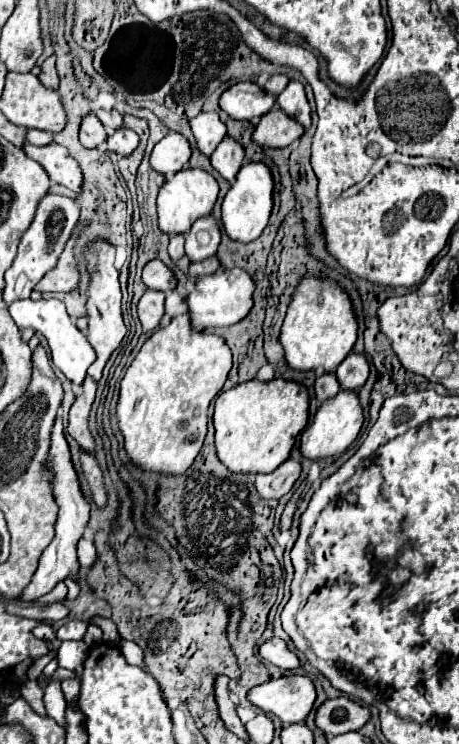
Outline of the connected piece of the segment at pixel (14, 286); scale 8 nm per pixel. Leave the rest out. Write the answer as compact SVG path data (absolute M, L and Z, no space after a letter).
M47 194L37 208L35 220L29 226L29 230L23 234L21 244L19 244L19 252L17 258L13 260L13 266L5 272L5 288L3 288L3 302L7 306L11 306L17 300L29 298L33 286L49 272L57 266L57 260L61 256L61 252L65 250L67 240L71 238L71 230L77 224L79 218L79 206L75 204L73 198L67 196L53 196Z

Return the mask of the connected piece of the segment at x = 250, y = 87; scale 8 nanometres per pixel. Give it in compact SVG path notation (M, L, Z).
M237 82L219 98L219 108L233 120L253 120L267 114L277 98L265 94L255 82Z

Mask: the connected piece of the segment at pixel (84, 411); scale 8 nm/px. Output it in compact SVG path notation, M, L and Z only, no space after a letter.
M85 378L83 384L81 384L83 392L75 398L71 410L69 410L69 434L77 440L77 444L87 450L87 452L93 452L95 450L95 442L93 442L93 436L87 428L87 422L89 422L89 410L91 410L91 404L95 400L95 390L97 390L97 384L93 378Z

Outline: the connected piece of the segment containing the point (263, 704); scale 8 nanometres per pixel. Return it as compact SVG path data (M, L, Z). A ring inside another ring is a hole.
M281 676L281 678L271 678L259 686L253 686L247 692L247 700L251 704L255 704L257 708L261 708L267 714L277 716L283 724L293 724L293 722L303 722L309 714L309 710L313 708L315 702L315 686L311 682L311 678L307 676Z

